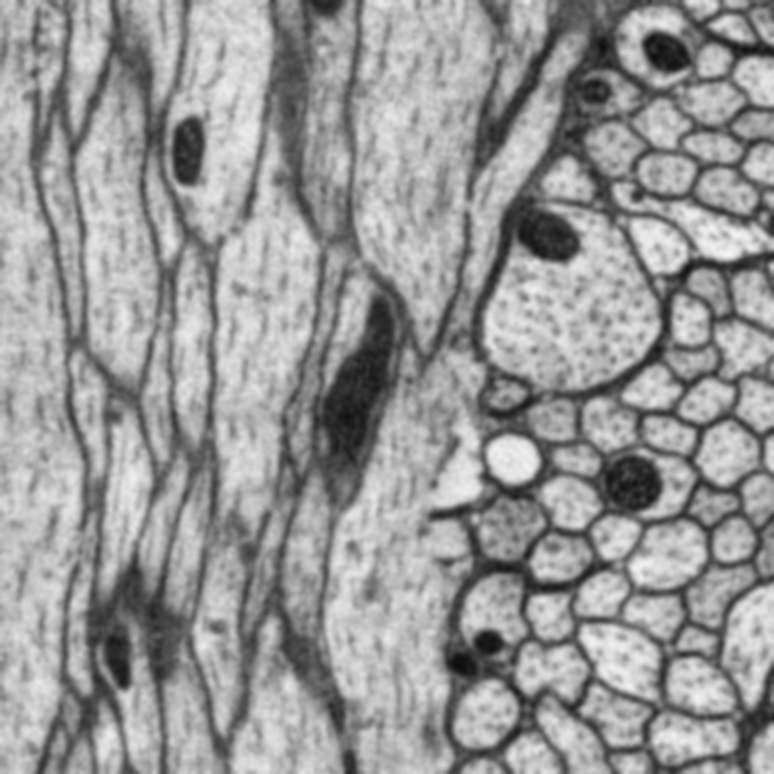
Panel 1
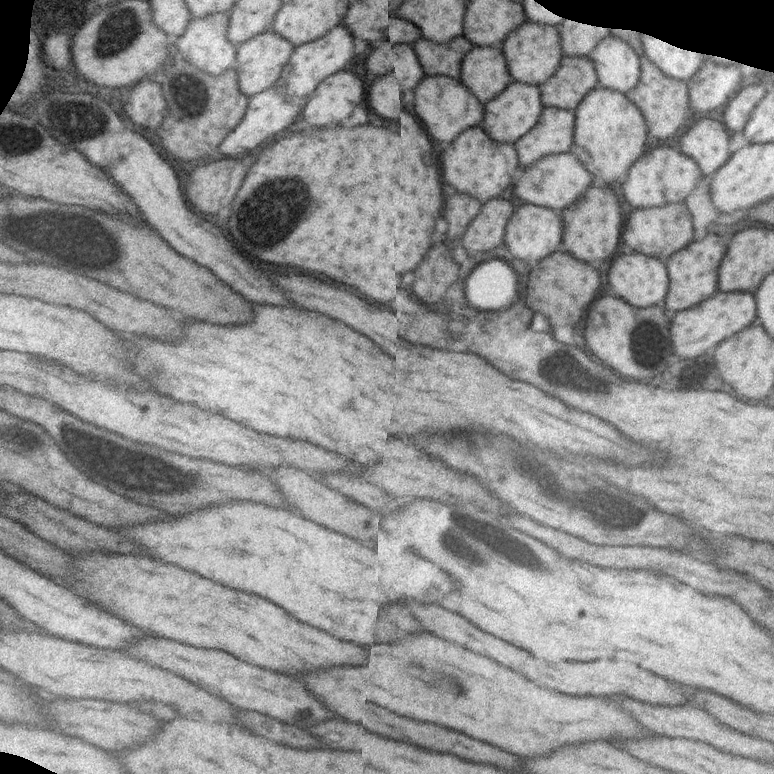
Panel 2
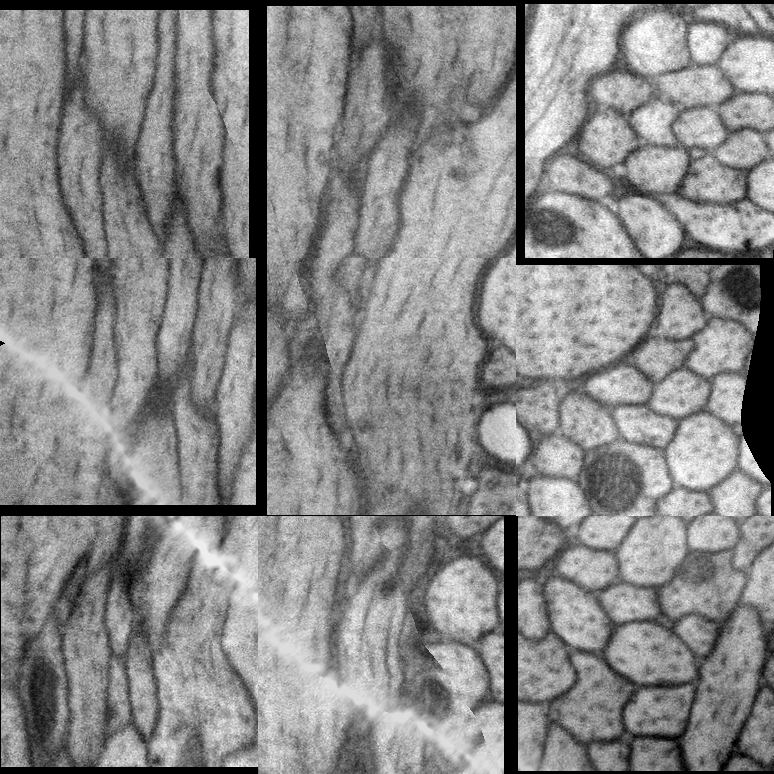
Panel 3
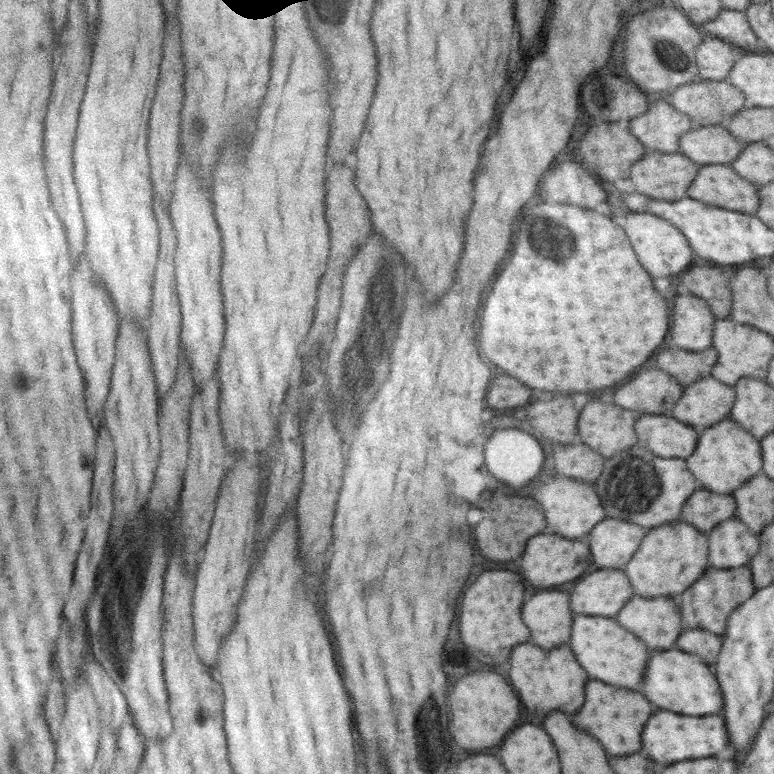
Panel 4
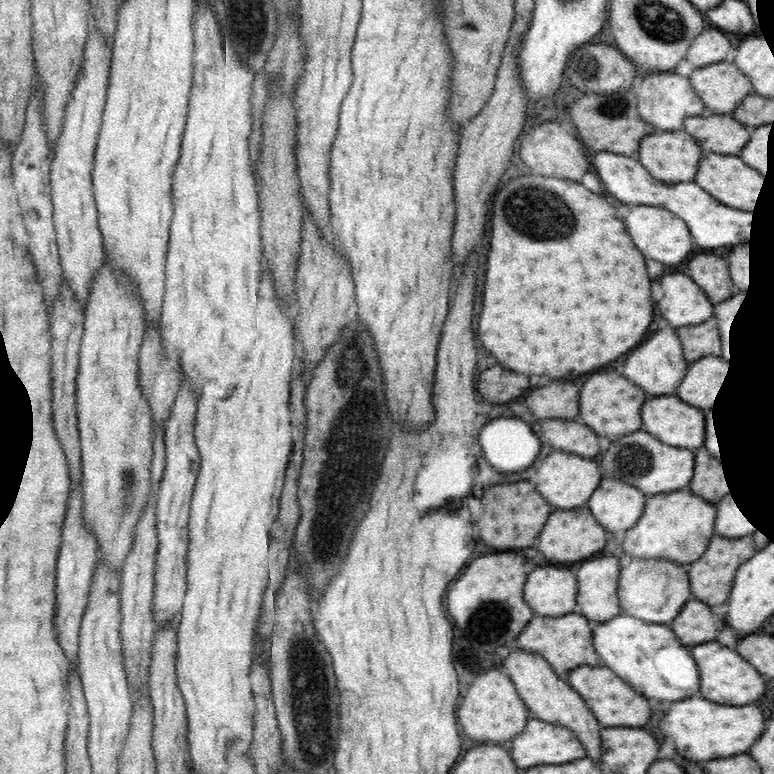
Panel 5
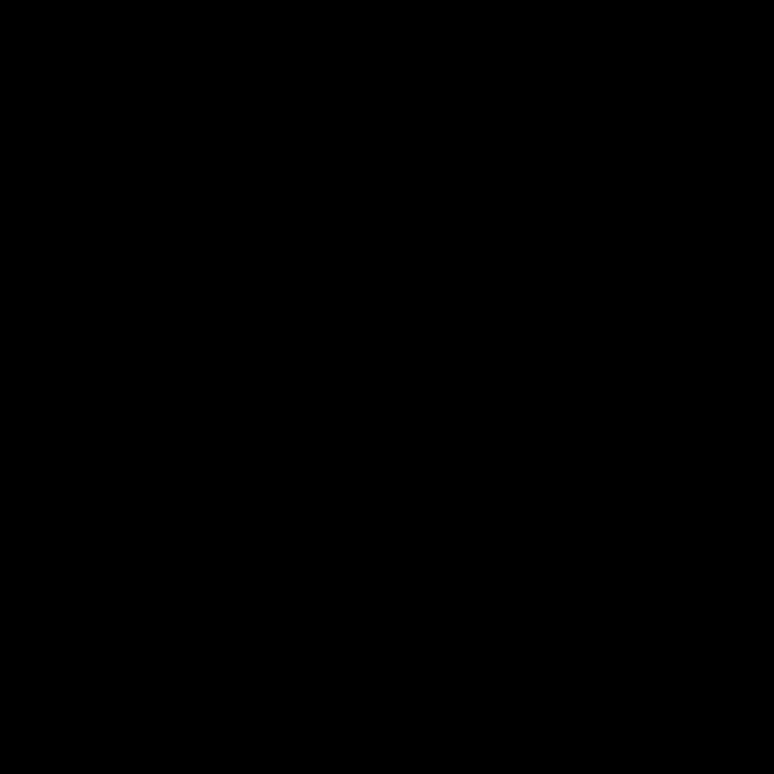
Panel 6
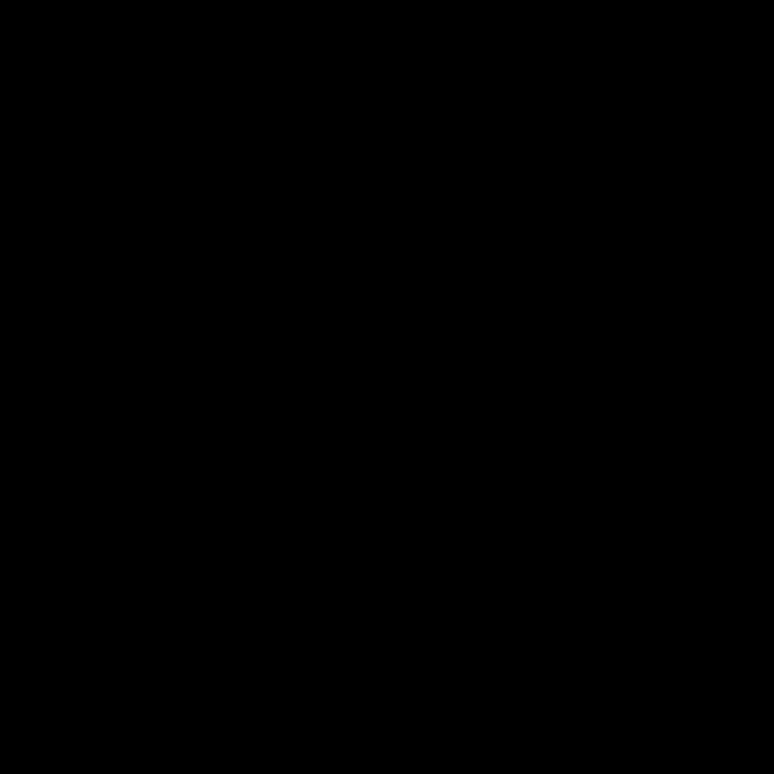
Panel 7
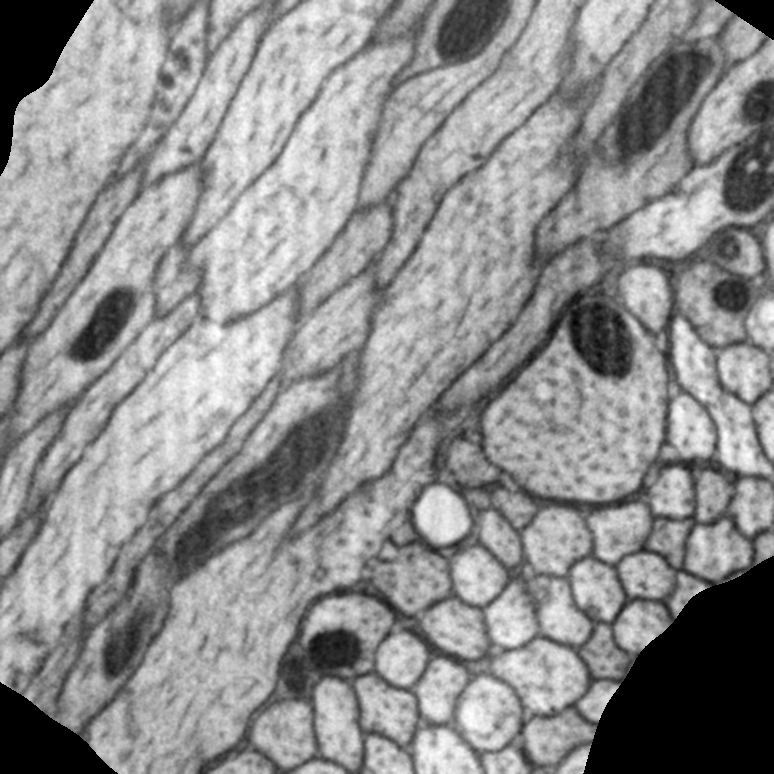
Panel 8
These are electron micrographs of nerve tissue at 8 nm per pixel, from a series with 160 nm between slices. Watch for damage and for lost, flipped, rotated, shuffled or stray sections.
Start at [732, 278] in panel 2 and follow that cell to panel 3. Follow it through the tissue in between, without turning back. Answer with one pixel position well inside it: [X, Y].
[592, 712]

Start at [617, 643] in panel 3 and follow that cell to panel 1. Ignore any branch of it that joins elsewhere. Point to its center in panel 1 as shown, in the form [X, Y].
[692, 684]

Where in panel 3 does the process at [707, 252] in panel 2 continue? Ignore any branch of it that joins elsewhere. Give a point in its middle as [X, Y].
[535, 671]

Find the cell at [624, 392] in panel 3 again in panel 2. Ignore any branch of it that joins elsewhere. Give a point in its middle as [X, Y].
[445, 106]

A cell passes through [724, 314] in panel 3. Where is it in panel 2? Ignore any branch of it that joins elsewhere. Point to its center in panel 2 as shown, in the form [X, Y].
[380, 16]

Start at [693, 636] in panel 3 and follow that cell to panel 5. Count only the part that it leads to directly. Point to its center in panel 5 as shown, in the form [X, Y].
[696, 624]

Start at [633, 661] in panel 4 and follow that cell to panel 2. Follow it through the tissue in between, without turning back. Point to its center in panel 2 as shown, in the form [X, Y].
[761, 171]

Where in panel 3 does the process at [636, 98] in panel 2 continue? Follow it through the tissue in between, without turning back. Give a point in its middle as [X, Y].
[707, 584]

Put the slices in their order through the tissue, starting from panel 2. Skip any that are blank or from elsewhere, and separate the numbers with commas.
2, 8, 5, 1, 4, 3

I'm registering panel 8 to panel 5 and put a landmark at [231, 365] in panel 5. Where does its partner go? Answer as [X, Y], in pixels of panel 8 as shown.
[278, 268]

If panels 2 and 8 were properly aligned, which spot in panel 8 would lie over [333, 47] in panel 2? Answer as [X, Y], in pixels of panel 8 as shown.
[738, 445]

